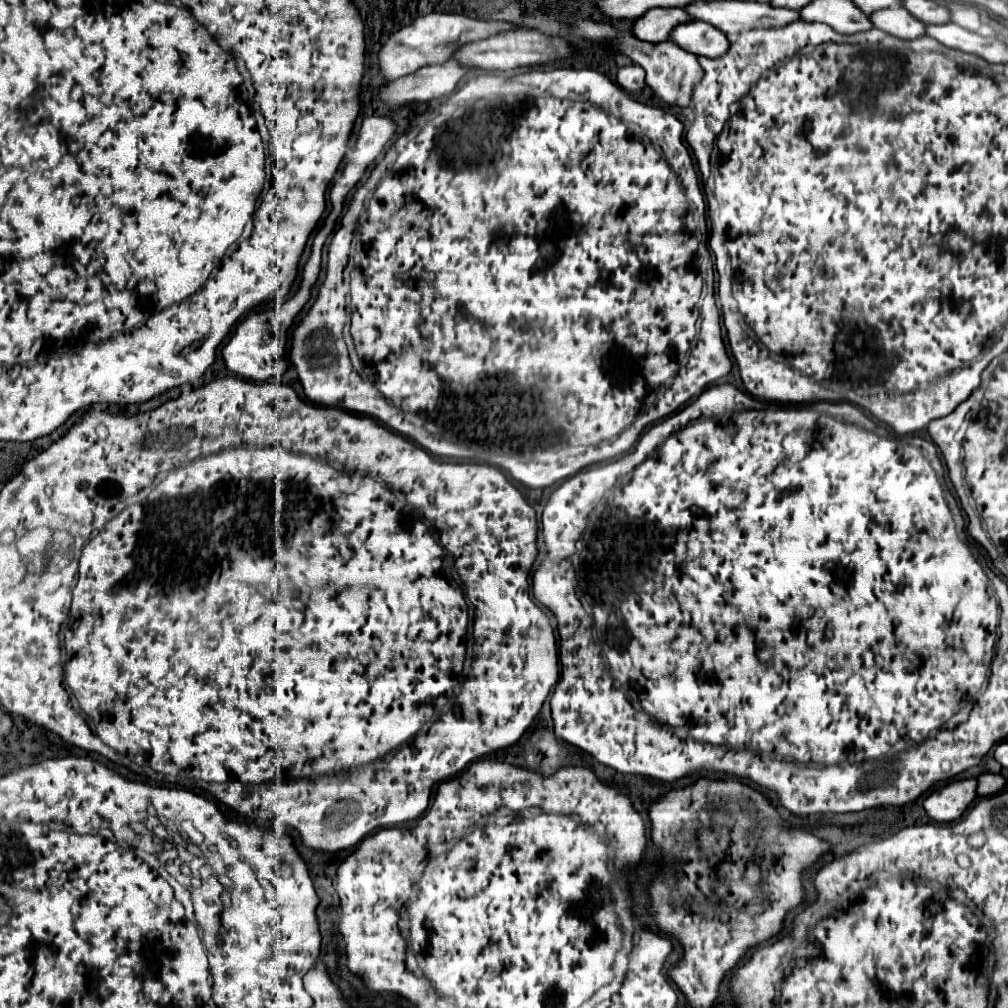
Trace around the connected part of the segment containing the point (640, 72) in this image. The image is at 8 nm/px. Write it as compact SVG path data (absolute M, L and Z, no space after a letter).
M628 65L628 67L620 67L616 81L620 87L624 87L630 93L636 93L644 87L644 69L638 65Z

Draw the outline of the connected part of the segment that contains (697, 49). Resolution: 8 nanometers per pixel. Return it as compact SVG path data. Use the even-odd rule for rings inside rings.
M682 23L676 25L670 33L670 39L682 49L702 55L702 57L720 57L728 51L728 39L724 33L716 31L716 27L708 27L708 23Z

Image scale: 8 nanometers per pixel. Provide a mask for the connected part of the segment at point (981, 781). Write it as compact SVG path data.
M994 773L978 775L976 781L978 781L978 787L976 787L978 797L988 797L992 793L998 793L1006 785L1006 779L1002 775L994 775Z

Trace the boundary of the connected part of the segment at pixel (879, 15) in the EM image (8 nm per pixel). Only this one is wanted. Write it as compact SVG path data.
M888 7L888 9L874 11L872 15L868 15L868 19L876 29L882 29L900 39L916 39L924 35L924 23L914 19L902 7Z

